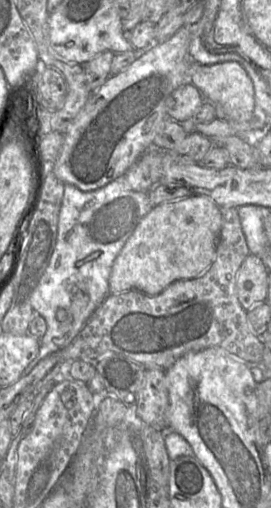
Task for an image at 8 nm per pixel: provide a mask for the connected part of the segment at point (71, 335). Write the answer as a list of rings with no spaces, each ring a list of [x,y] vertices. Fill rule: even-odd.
[[[117,180],[89,192],[65,184],[55,248],[30,296],[31,306],[35,313],[45,319],[47,331],[40,339],[37,357],[25,368],[22,376],[29,374],[45,357],[67,347],[80,333],[94,311],[110,294],[109,277],[116,257],[138,223],[152,208],[148,192],[127,190]],[[60,308],[72,314],[71,324],[57,320],[56,312]]]

